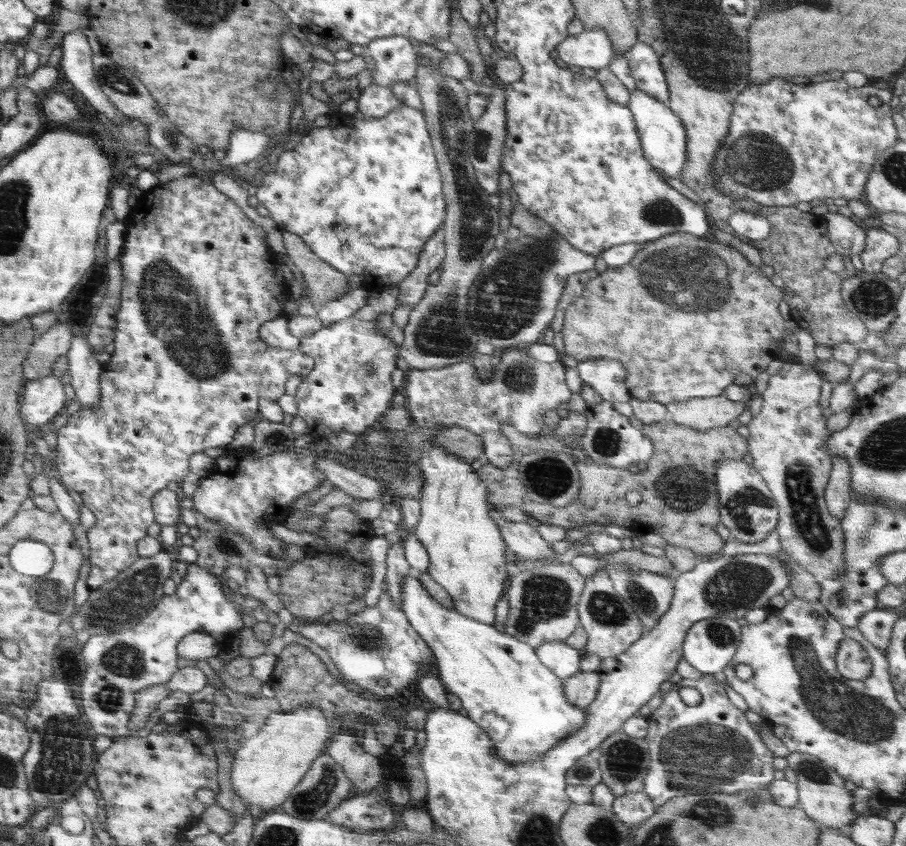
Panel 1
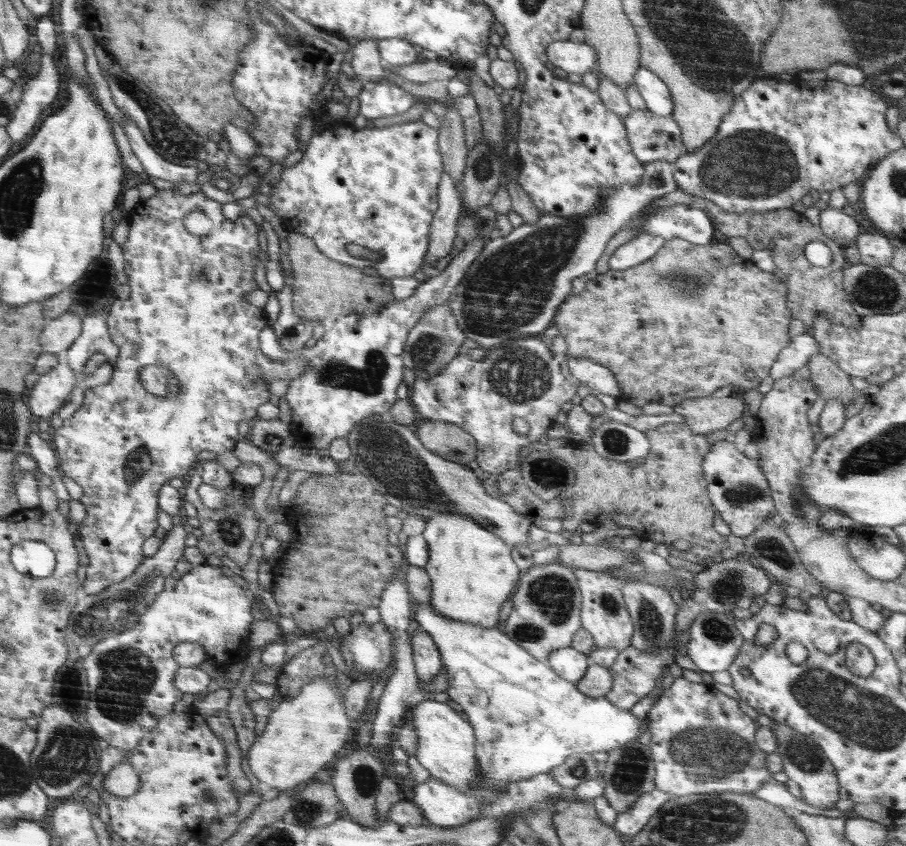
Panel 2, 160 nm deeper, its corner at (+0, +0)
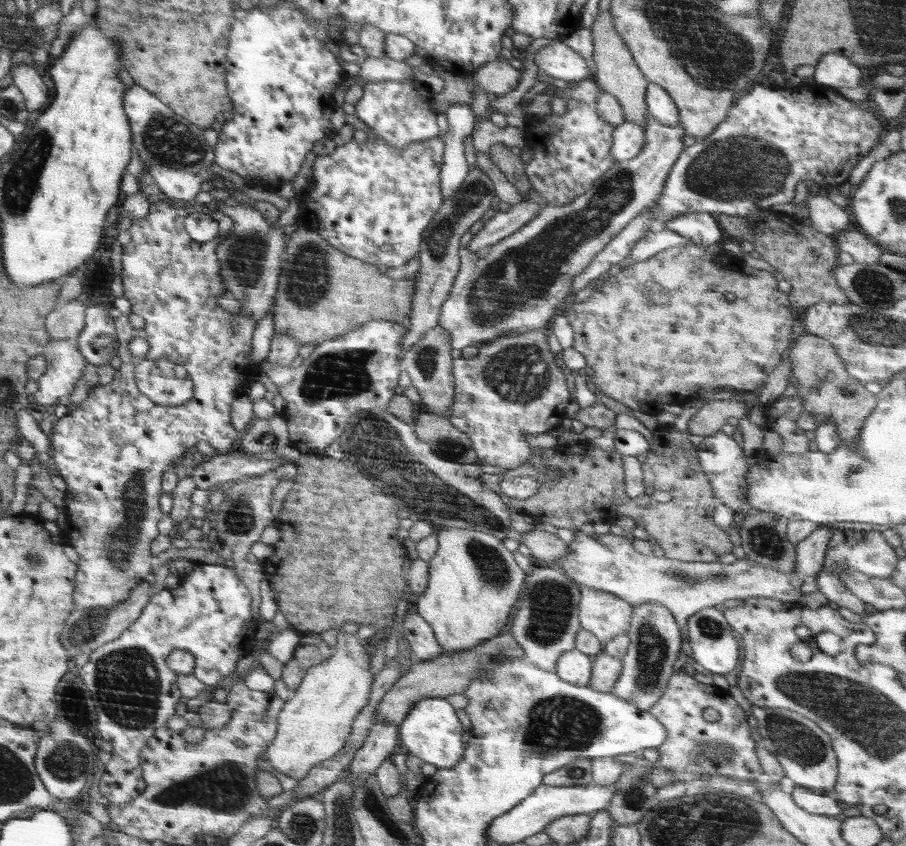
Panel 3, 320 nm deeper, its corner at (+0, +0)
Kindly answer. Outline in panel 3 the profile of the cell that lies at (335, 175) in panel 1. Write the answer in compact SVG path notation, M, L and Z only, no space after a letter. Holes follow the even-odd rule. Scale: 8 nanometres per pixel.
M441 136L426 139L426 141L411 142L411 144L402 150L390 146L387 142L382 141L382 139L370 137L365 142L358 143L352 138L344 146L335 148L328 155L320 155L314 161L311 176L309 177L309 184L306 185L300 194L302 200L298 203L298 221L303 228L317 231L317 233L322 235L322 238L325 238L332 246L335 246L338 250L341 250L351 257L362 259L367 263L374 263L383 269L402 266L411 258L414 258L416 253L420 253L424 230L428 228L429 222L433 220L434 214L444 205L444 199L441 193L441 166L444 160L444 154L445 143Z

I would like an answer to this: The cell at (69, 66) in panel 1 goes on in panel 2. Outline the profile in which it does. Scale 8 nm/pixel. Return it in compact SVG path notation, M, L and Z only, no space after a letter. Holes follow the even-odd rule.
M126 118L122 129L127 136L132 152L142 163L146 180L160 178L160 180L168 180L168 182L174 182L174 184L197 183L199 171L196 167L182 166L181 164L174 164L164 160L146 142L144 133L128 118Z

